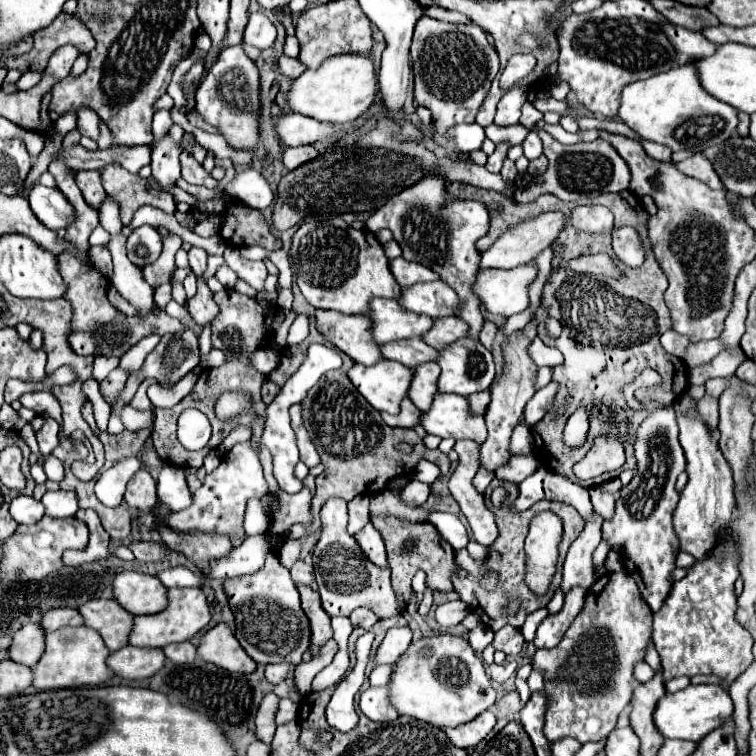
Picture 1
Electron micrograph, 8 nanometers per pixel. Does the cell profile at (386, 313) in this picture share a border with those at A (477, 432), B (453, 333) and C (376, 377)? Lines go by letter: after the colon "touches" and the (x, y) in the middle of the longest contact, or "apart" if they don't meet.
A: apart
B: touches (429, 329)
C: apart

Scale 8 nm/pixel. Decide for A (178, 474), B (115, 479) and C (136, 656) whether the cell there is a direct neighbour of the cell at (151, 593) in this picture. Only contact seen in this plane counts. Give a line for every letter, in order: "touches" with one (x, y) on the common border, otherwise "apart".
A: apart
B: apart
C: apart

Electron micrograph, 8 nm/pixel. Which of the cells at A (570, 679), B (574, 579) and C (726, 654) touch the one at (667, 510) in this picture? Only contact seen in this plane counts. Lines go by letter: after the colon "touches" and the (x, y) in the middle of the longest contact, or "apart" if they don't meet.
A: touches (644, 599)
B: touches (601, 529)
C: touches (665, 599)

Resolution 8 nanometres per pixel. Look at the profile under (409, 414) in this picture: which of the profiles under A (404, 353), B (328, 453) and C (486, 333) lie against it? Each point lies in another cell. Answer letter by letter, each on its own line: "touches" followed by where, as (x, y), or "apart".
A: apart
B: touches (394, 426)
C: apart

